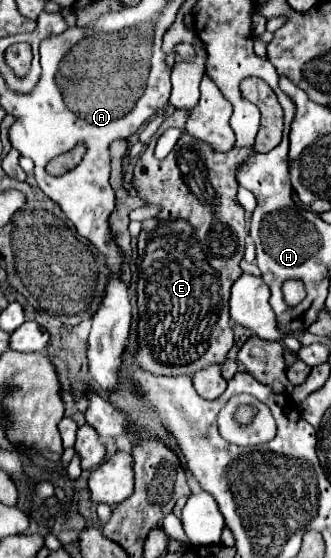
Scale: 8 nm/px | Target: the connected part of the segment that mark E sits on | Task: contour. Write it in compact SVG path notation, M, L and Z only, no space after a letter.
M248 77L240 83L242 96L259 107L262 113L262 121L252 149L234 147L228 153L216 153L206 143L182 135L176 143L176 149L170 151L166 159L154 157L154 145L160 133L164 133L170 127L178 127L184 131L186 113L174 111L160 129L152 135L150 143L146 145L144 153L140 155L136 167L134 167L134 179L132 185L138 191L138 197L146 205L158 205L160 213L152 219L142 221L142 231L138 235L138 337L140 337L140 351L136 355L138 365L152 373L152 375L194 375L200 369L206 369L208 365L222 365L226 361L228 351L234 345L234 333L232 333L232 321L228 313L228 297L230 297L230 285L236 281L236 277L242 275L240 261L244 259L244 209L236 201L238 181L236 181L236 169L244 163L244 157L251 152L266 153L274 149L282 139L282 107L270 89L262 79Z

